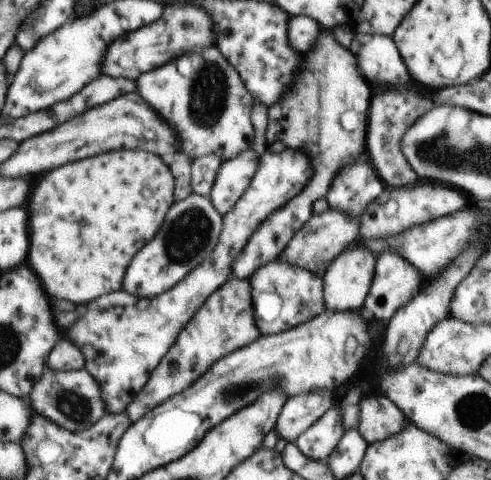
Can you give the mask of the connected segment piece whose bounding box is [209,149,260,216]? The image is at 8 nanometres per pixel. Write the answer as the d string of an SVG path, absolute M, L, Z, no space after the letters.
M248 149L222 161L209 194L214 208L222 216L228 214L244 194L256 172L259 157L252 149Z

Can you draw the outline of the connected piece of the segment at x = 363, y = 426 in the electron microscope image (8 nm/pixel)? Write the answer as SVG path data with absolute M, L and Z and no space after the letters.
M368 394L360 403L357 431L368 445L386 440L402 432L410 420L395 404L382 394Z

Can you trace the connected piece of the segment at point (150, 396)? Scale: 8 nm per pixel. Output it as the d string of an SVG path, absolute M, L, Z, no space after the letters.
M228 279L216 292L213 292L204 304L196 311L190 322L180 331L176 342L152 371L151 378L144 388L126 407L125 413L131 424L142 418L154 407L162 404L170 397L185 391L197 381L220 358L230 352L254 342L260 338L260 330L254 322L252 310L251 284L248 279Z

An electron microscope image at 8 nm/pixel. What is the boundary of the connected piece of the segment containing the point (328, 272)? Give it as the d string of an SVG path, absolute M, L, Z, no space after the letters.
M364 245L343 250L322 274L325 308L336 311L362 309L374 276L376 257Z

